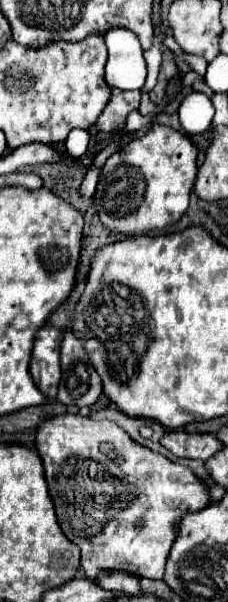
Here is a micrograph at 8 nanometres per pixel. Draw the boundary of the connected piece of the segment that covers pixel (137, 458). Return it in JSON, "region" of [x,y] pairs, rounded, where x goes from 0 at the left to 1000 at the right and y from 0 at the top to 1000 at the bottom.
{"region":[[[272,688],[272,691],[246,691],[228,698],[202,698],[175,711],[167,711],[167,721],[158,721],[158,748],[193,767],[193,787],[202,787],[202,801],[211,801],[211,814],[219,814],[219,824],[237,831],[237,841],[246,841],[246,857],[254,857],[254,867],[272,874],[272,884],[325,900],[351,907],[360,914],[360,944],[377,950],[377,957],[395,963],[421,960],[421,953],[456,944],[456,947],[535,947],[535,950],[561,950],[561,953],[588,953],[588,957],[632,957],[632,960],[667,960],[667,963],[702,963],[711,960],[711,944],[728,937],[728,924],[781,890],[781,870],[798,864],[798,857],[816,850],[868,850],[886,844],[904,844],[921,837],[921,811],[904,807],[904,801],[886,801],[860,787],[842,787],[842,781],[825,774],[798,774],[798,771],[772,771],[754,764],[737,764],[728,757],[711,754],[684,754],[667,751],[658,744],[588,734],[553,714],[535,714],[518,704],[500,704],[491,699],[447,698],[447,701],[421,701],[404,694],[351,691],[351,688]]]}

